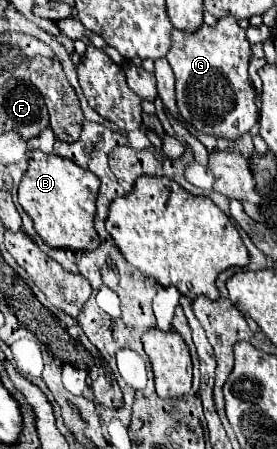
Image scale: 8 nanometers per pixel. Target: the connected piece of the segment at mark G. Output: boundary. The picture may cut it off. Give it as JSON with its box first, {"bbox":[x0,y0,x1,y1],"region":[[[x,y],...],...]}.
{"bbox":[167,17,257,141],"region":[[[225,17],[217,27],[203,25],[197,33],[183,33],[179,29],[171,35],[173,45],[167,61],[175,73],[177,107],[179,113],[195,129],[235,141],[257,123],[255,91],[249,83],[249,57],[251,47],[245,39],[245,29],[237,25],[235,17]]]}

